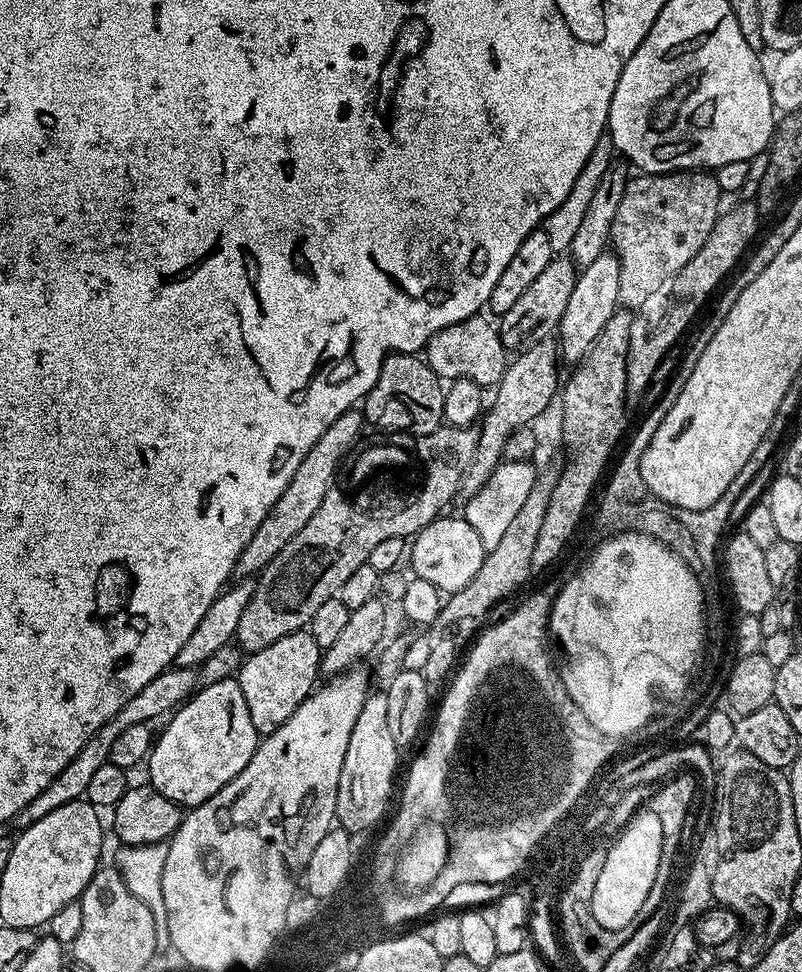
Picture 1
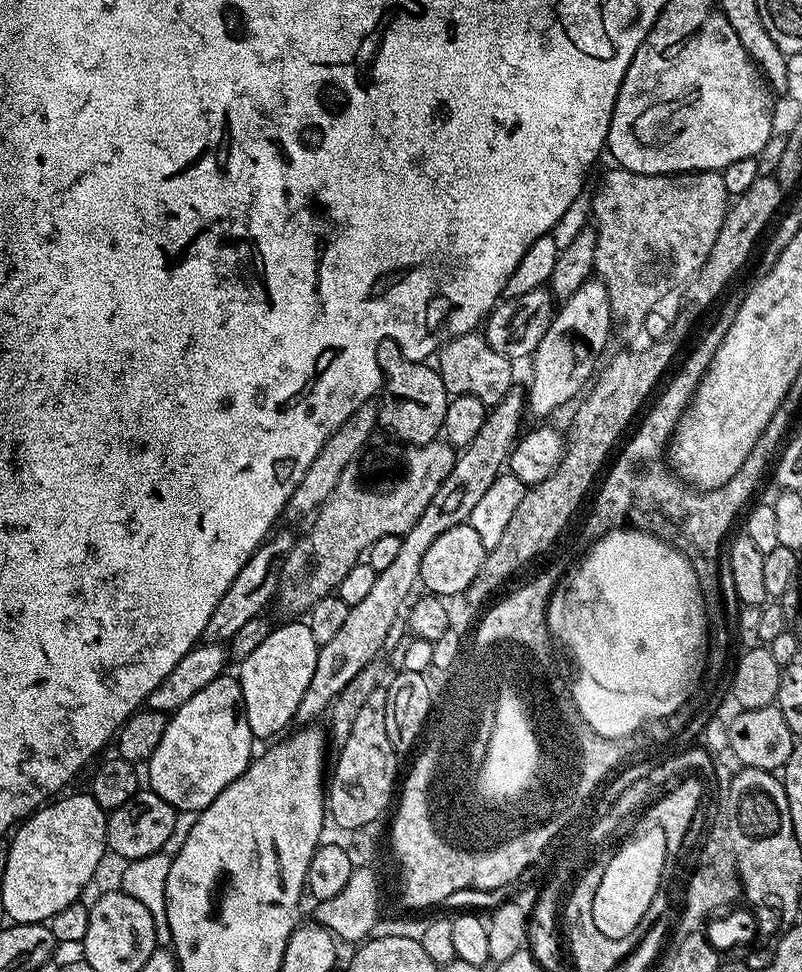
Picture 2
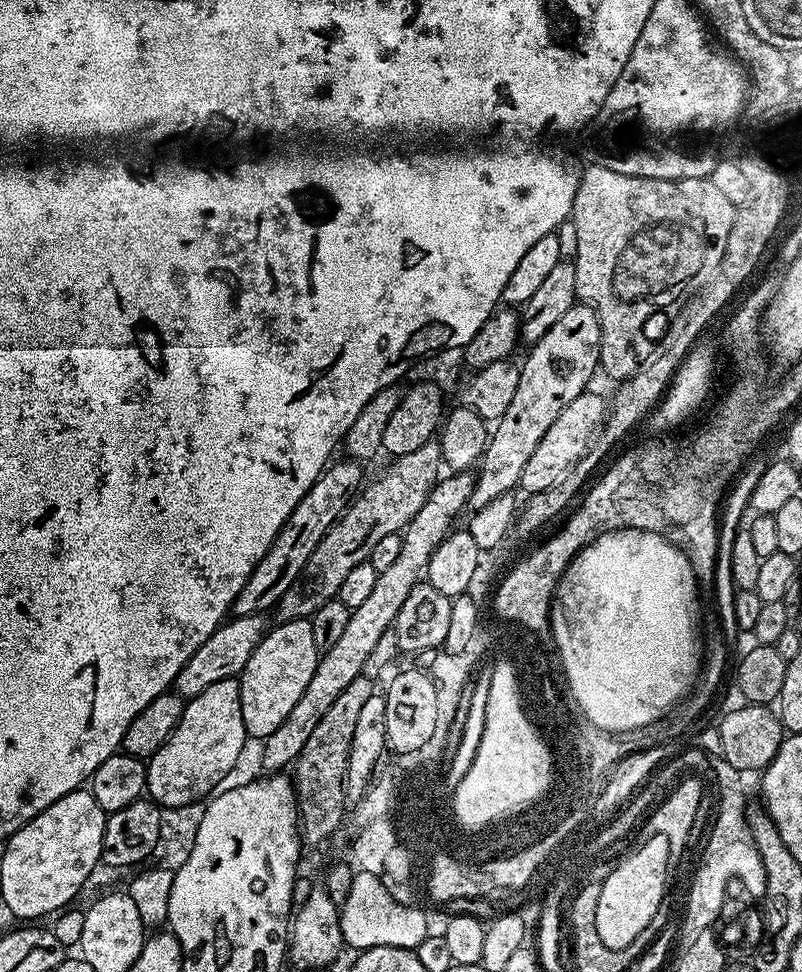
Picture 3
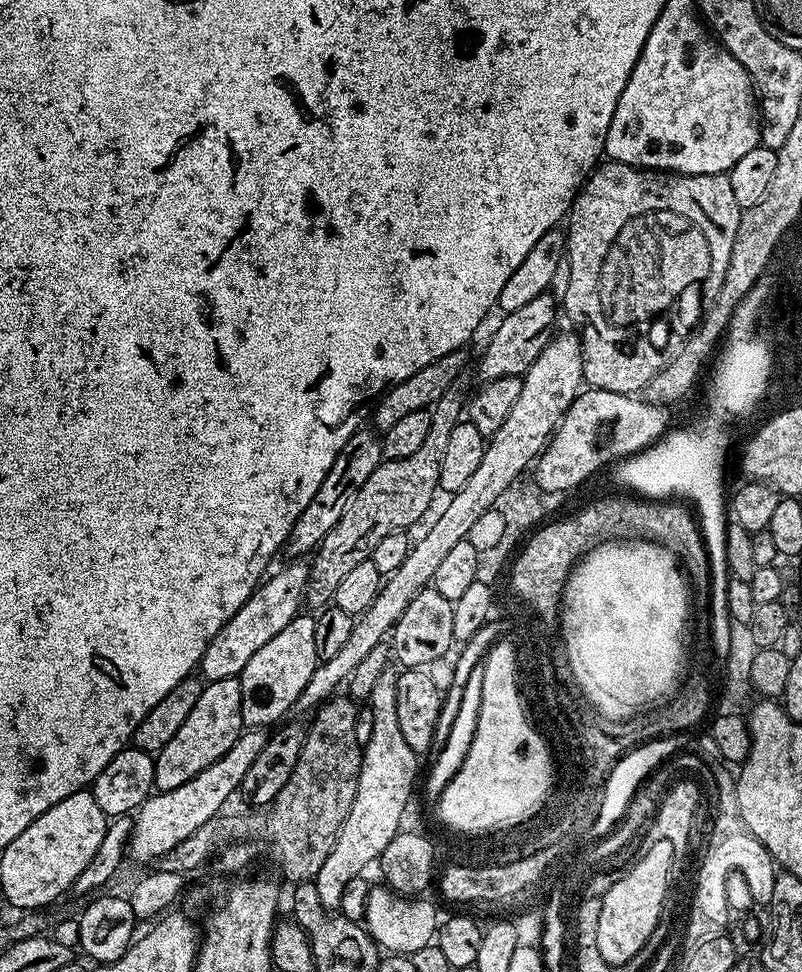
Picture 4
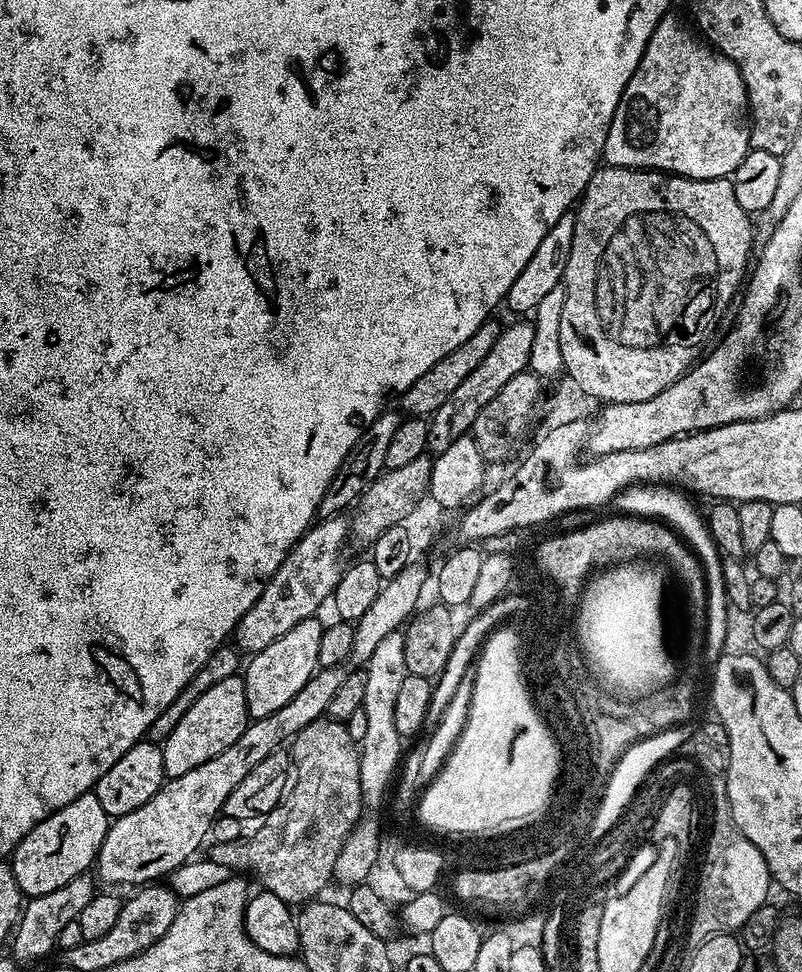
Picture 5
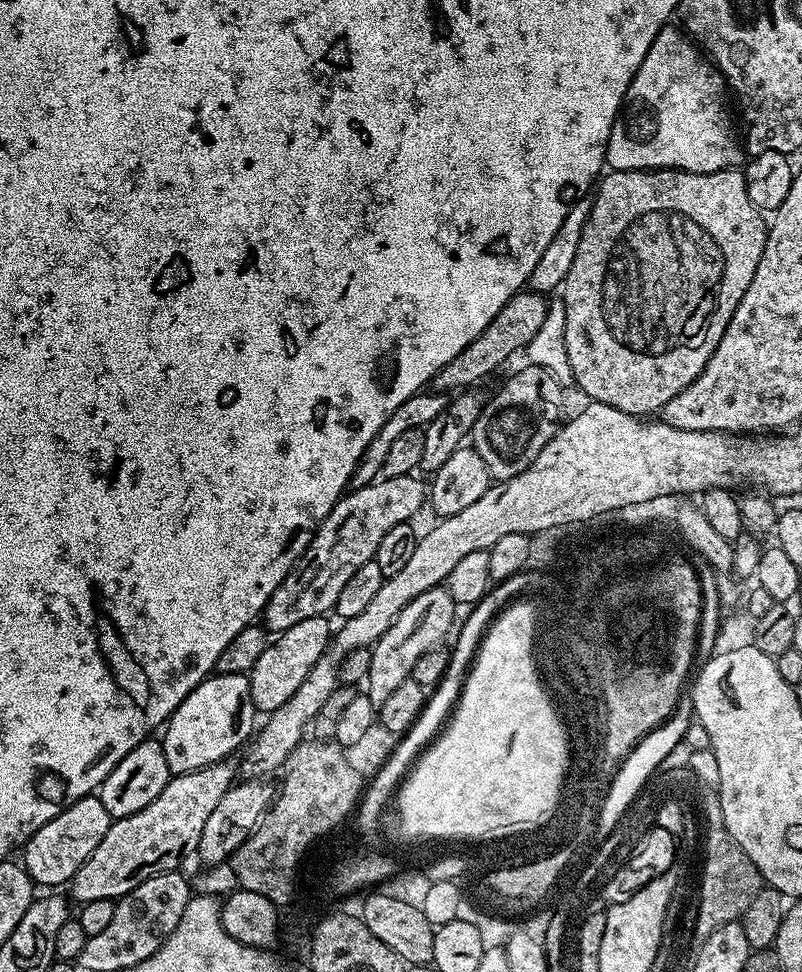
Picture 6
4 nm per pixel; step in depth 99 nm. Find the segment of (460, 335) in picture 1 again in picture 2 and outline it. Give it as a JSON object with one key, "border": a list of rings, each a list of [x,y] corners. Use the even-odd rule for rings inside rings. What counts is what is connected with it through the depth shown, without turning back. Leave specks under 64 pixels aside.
{"border":[[[473,330],[447,340],[438,349],[438,371],[449,397],[473,396],[486,405],[494,405],[514,387],[512,380],[513,361],[490,348],[486,337]]]}

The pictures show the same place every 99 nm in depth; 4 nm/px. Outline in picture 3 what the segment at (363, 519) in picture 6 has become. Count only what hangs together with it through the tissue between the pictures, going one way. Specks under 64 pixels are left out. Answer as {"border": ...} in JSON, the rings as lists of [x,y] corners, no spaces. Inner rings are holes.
{"border":[[[260,614],[235,616],[221,624],[214,634],[210,634],[210,638],[206,638],[206,642],[202,646],[198,646],[198,650],[194,650],[194,654],[190,654],[186,666],[182,666],[174,685],[177,694],[191,698],[202,694],[202,690],[206,690],[206,686],[214,686],[214,682],[239,677],[246,662],[250,662],[250,654],[254,654],[254,650],[266,635],[264,619],[265,617]]]}

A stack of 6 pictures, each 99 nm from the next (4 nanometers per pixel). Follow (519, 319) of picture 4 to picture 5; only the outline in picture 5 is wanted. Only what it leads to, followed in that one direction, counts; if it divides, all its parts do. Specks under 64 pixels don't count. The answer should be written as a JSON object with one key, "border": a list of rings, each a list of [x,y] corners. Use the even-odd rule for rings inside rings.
{"border":[[[528,320],[514,322],[501,329],[498,340],[494,342],[494,347],[486,358],[482,358],[481,365],[442,402],[442,406],[430,418],[428,447],[431,453],[440,454],[458,437],[467,435],[472,429],[475,418],[478,418],[482,406],[486,406],[490,399],[494,398],[494,395],[498,394],[498,391],[502,390],[502,387],[506,386],[506,383],[510,382],[516,374],[529,369],[534,332],[534,325]]]}

